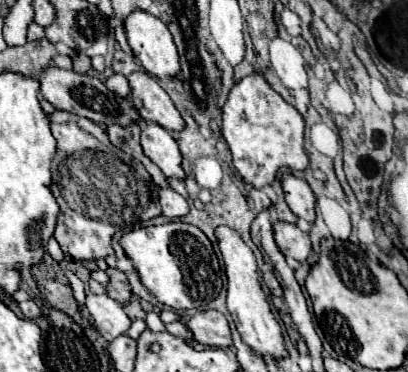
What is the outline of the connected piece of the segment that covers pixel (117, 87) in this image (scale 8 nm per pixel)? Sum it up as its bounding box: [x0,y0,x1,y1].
[105,75,129,97]

